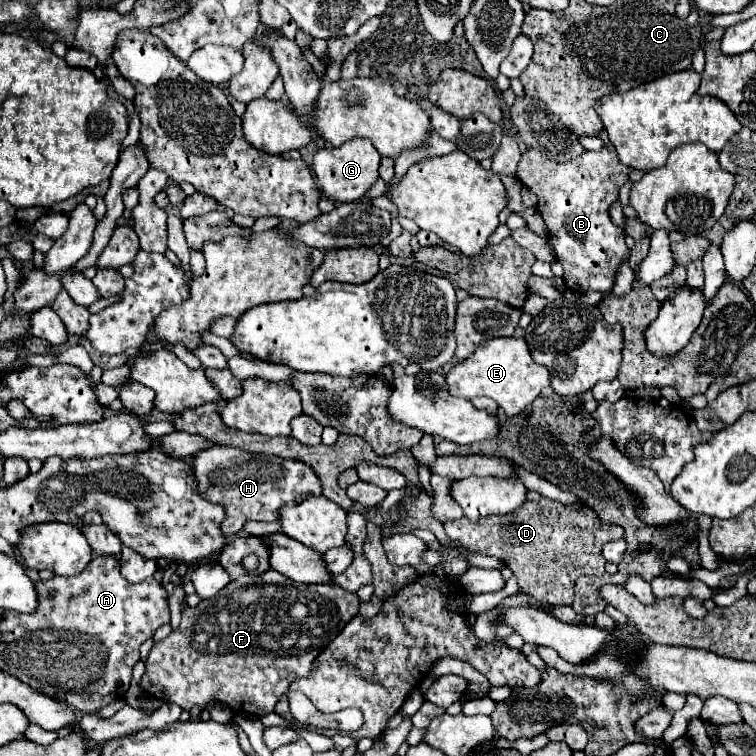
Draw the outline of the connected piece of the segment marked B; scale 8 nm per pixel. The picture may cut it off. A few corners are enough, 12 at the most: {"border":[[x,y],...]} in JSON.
{"border":[[610,142],[568,162],[536,150],[538,196],[572,292],[610,292],[630,256],[608,216],[632,168]]}

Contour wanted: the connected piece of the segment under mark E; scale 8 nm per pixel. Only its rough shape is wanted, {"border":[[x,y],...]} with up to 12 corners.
{"border":[[522,338],[484,340],[446,384],[514,418],[550,374]]}

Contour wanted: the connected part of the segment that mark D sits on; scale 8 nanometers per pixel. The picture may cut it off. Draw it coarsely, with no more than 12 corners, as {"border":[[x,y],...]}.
{"border":[[528,492],[520,512],[444,522],[520,590],[572,604],[622,526]]}

